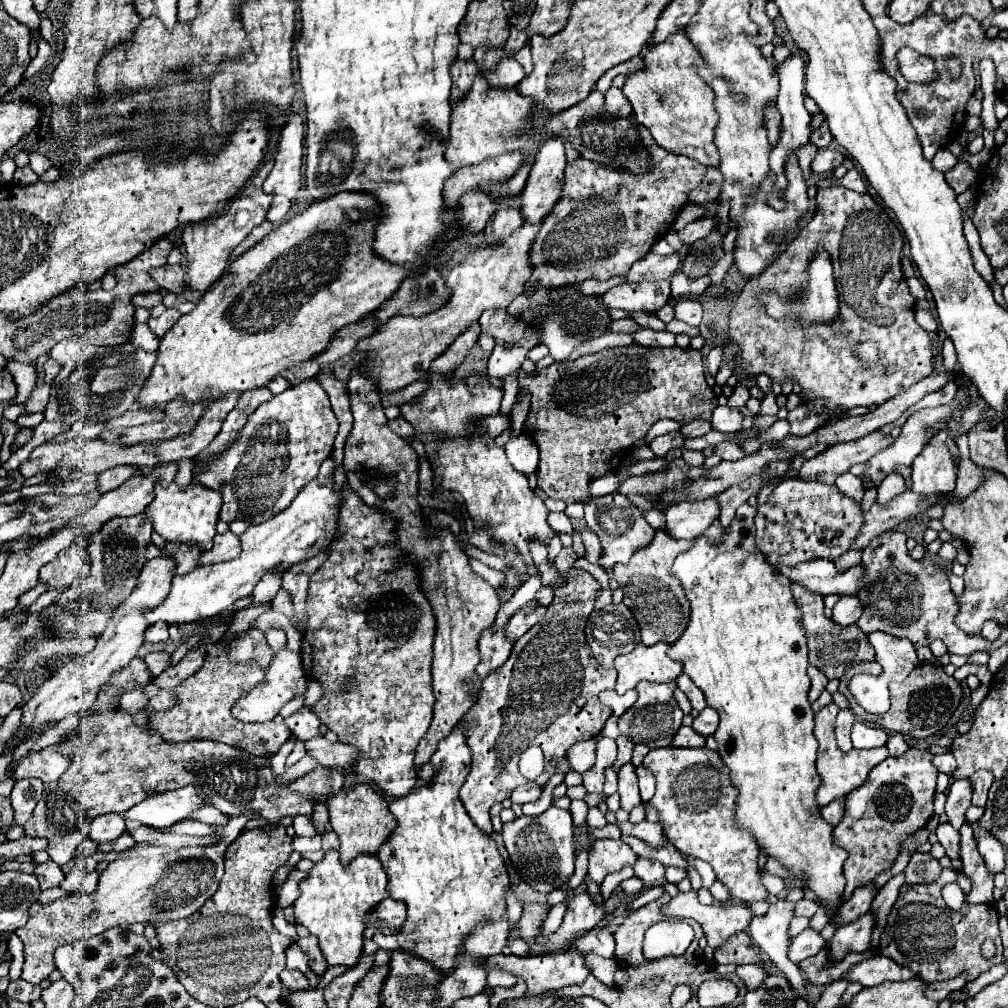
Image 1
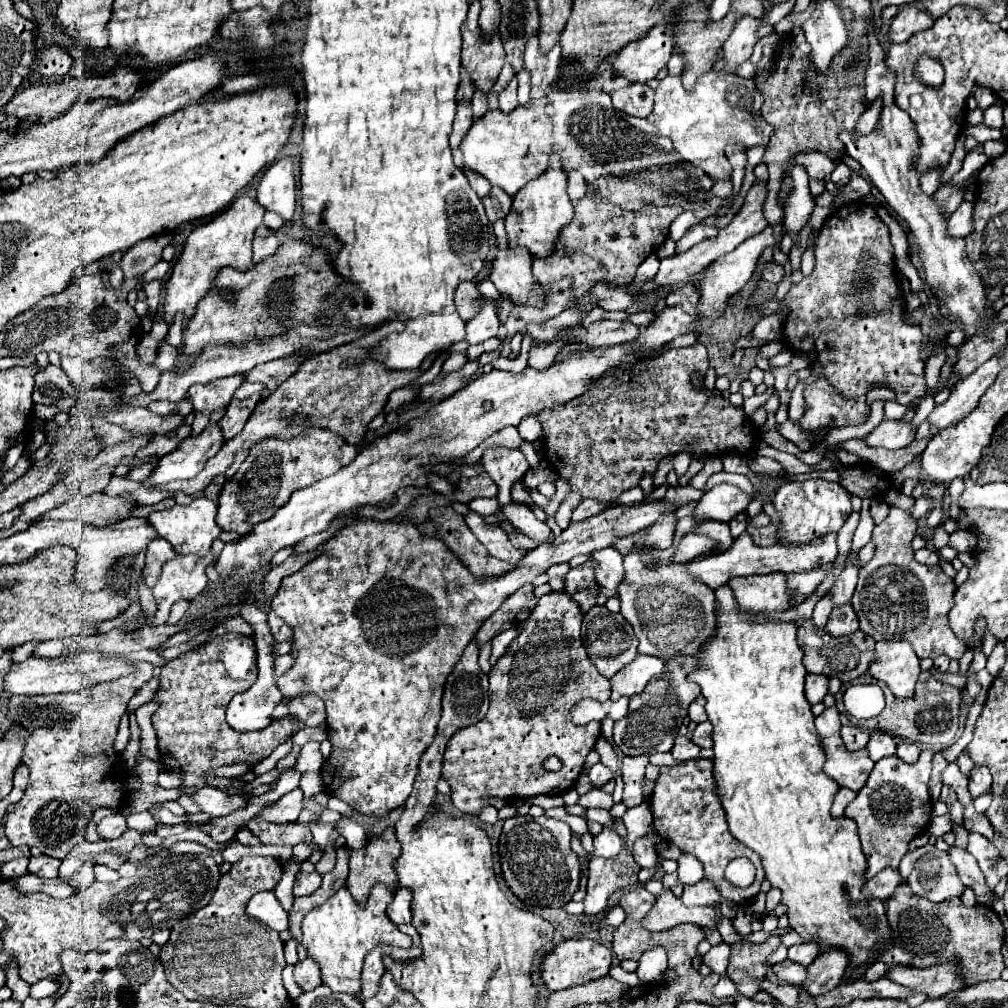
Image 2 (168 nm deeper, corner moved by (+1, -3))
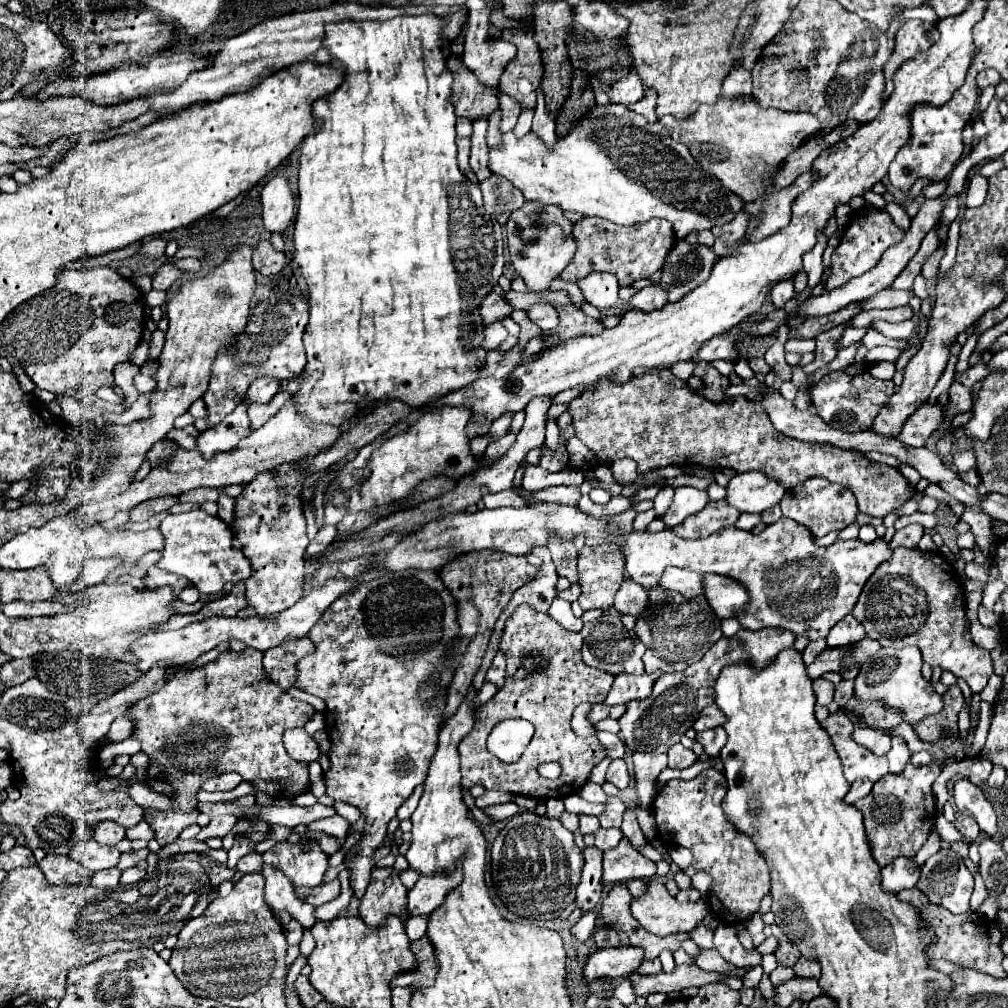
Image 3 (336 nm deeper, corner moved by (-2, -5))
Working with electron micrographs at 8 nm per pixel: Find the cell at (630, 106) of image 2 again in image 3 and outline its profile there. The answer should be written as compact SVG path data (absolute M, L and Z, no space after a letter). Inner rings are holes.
M646 87L644 89L644 99L634 103L634 105L630 105L630 109L634 113L642 115L648 123L656 123L656 113L654 113L654 109L656 109L656 93L654 93L654 89Z

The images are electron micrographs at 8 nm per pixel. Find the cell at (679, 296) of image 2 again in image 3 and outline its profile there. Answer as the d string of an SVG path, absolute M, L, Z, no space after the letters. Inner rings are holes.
M676 241L674 249L666 257L660 277L660 285L668 291L668 299L678 301L690 289L704 283L714 263L716 255L710 247L694 245L688 241Z

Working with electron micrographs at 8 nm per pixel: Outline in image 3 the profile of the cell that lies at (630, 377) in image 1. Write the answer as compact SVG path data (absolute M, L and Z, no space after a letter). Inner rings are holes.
M638 369L638 373L634 373L634 377L626 381L626 385L608 383L604 389L580 395L570 403L570 413L576 427L576 437L588 449L592 449L598 455L598 459L610 465L618 459L630 457L638 463L638 473L646 473L654 467L666 465L686 467L688 459L688 467L710 467L710 469L726 467L734 469L736 473L762 471L768 477L780 481L784 487L800 485L810 477L822 477L850 489L858 499L860 511L872 517L886 517L902 503L912 499L912 495L916 493L908 479L896 467L868 461L864 453L854 449L840 449L830 443L802 443L798 439L786 437L784 433L778 433L778 429L774 429L770 417L766 415L760 403L748 401L746 397L736 397L716 405L694 393L686 381L680 381L670 371Z

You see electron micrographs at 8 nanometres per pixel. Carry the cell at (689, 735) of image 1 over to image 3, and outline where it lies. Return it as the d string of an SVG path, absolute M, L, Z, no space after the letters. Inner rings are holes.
M676 743L674 747L668 749L668 767L672 767L672 769L686 769L686 767L690 767L694 761L696 761L694 751L686 749L686 747L680 745L680 743Z

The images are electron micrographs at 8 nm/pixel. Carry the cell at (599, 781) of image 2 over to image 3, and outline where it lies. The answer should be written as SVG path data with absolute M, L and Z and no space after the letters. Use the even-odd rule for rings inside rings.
M614 759L608 773L606 773L606 779L610 783L614 783L618 789L626 789L628 783L630 783L630 773L628 773L628 767L624 763L624 759Z

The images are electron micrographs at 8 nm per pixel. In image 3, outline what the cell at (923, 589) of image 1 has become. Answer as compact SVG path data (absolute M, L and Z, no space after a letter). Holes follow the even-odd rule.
M898 547L892 559L882 563L864 585L852 615L864 625L866 635L882 647L918 645L924 663L954 673L970 685L972 693L980 693L994 669L990 653L974 645L966 631L964 599L962 583L956 581L950 563L940 553Z

